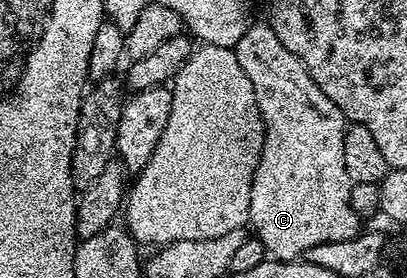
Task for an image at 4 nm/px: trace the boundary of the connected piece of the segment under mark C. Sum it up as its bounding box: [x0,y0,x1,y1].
[233,24,361,261]

